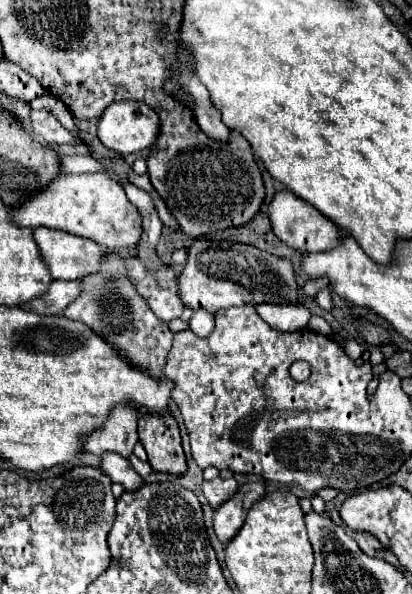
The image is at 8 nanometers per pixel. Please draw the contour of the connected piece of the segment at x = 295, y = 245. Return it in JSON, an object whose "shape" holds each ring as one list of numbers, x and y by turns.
{"shape":[[292,191,276,193,268,211,270,211,270,221,272,221,272,229,274,229,276,237,282,239,288,247,292,247,296,251,318,253,318,251,332,249,332,247,336,247,336,243,340,243,340,229,328,217,324,217,316,207,312,207,304,199,296,197]]}

